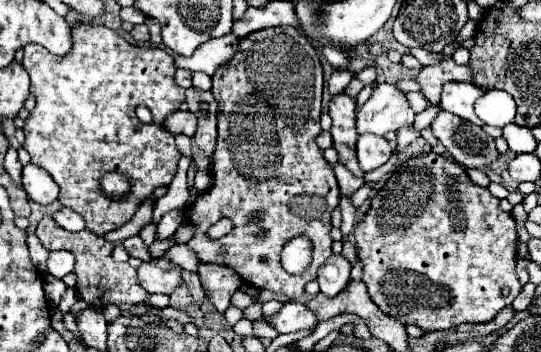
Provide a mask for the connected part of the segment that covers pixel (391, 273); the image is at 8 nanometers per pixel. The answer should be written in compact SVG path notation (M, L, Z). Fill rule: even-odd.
M425 153L421 157L415 157L415 159L409 159L405 161L393 175L391 179L383 185L383 189L379 189L379 193L373 197L371 201L371 209L367 211L367 215L357 223L353 235L355 235L355 245L357 245L357 253L363 261L363 281L367 285L367 291L373 299L373 303L383 311L387 313L389 317L401 321L403 325L417 325L421 327L424 332L441 331L441 329L451 329L455 325L461 325L461 323L485 323L485 321L491 321L503 307L509 307L513 303L513 299L519 295L521 291L521 283L515 275L515 259L517 259L517 233L515 233L515 221L509 217L509 213L505 213L501 207L499 207L499 199L493 197L485 187L479 187L479 185L473 185L467 177L463 177L465 169L461 165L457 165L455 161L449 161L447 157L443 155L437 155L437 153ZM389 213L413 213L411 215L411 221L409 225L405 227L391 227L389 225ZM503 287L509 287L509 295L503 295Z

